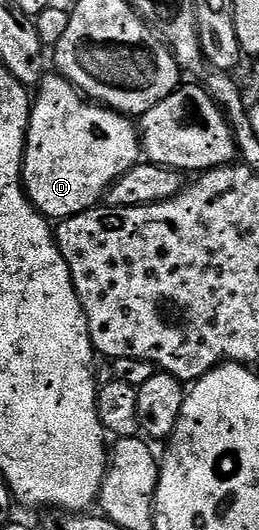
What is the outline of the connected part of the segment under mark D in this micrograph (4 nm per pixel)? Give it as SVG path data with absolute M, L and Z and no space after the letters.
M60 73L46 74L37 84L21 177L26 195L46 219L60 221L92 211L112 183L142 159L139 127L130 116L90 101Z

